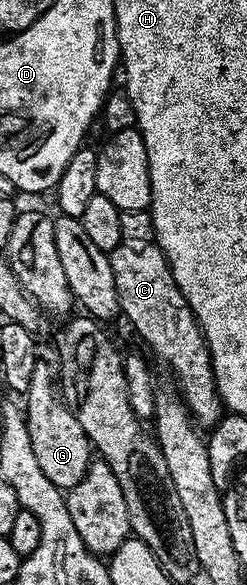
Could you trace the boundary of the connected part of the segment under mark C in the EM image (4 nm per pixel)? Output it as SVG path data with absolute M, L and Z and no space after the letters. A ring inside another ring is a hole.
M122 242L108 255L115 273L121 314L127 316L152 352L173 372L174 383L198 427L216 426L223 417L223 407L214 380L209 346L190 305L179 292L165 254L155 244L138 246Z

